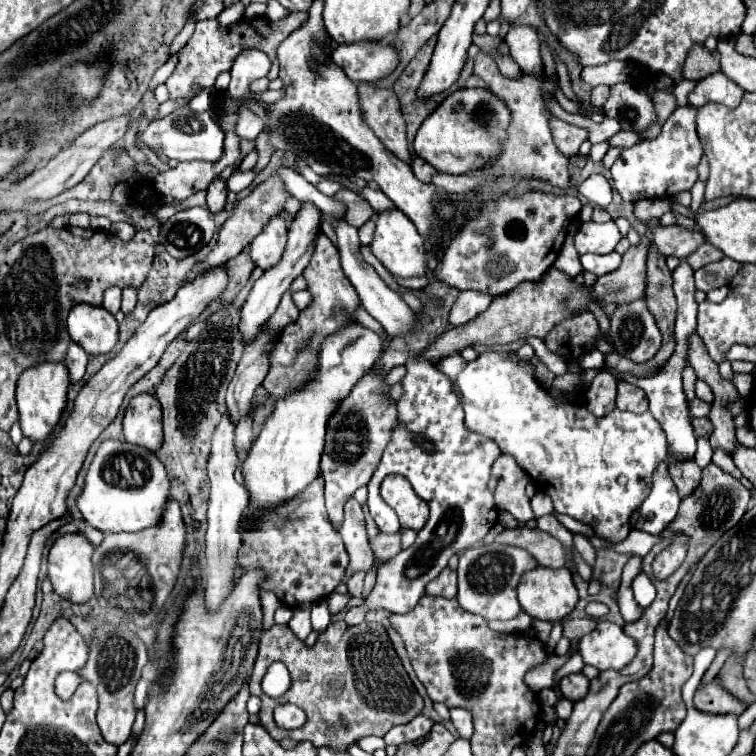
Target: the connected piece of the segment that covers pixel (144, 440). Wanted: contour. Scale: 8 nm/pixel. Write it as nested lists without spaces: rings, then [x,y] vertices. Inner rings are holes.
[[[138,394],[124,414],[124,438],[156,452],[162,442],[162,408],[152,394]]]

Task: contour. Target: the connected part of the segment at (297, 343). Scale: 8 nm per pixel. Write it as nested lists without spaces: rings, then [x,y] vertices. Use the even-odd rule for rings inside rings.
[[[322,230],[316,238],[314,254],[312,254],[310,264],[304,270],[304,278],[308,280],[308,290],[312,292],[314,302],[310,308],[300,312],[300,318],[294,324],[288,324],[288,328],[284,328],[280,332],[280,338],[276,342],[272,358],[270,358],[272,360],[270,372],[264,380],[266,392],[270,392],[274,398],[284,396],[290,388],[298,388],[300,384],[304,384],[312,376],[312,372],[316,368],[316,352],[320,350],[322,340],[328,334],[334,334],[336,330],[340,330],[342,326],[352,322],[354,318],[350,316],[350,312],[354,312],[360,306],[356,290],[352,288],[352,284],[348,284],[348,278],[344,276],[344,272],[340,268],[338,250]],[[308,338],[312,338],[312,342],[306,348],[302,348],[302,344]]]

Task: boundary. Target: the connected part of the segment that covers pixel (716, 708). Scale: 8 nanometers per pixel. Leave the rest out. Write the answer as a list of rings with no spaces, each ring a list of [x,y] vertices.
[[[716,678],[708,684],[704,684],[700,690],[696,690],[694,706],[700,712],[712,712],[712,714],[724,714],[734,712],[734,716],[740,716],[746,710],[746,702],[738,700],[734,694],[730,694]]]

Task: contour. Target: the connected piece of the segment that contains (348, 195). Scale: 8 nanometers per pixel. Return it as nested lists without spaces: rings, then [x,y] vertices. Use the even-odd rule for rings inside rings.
[[[342,188],[340,192],[338,192],[338,200],[342,200],[346,206],[348,206],[348,222],[352,222],[356,228],[362,228],[376,212],[374,212],[374,208],[364,200],[364,198],[360,198],[358,194],[354,194],[352,190],[346,190],[346,188]]]

